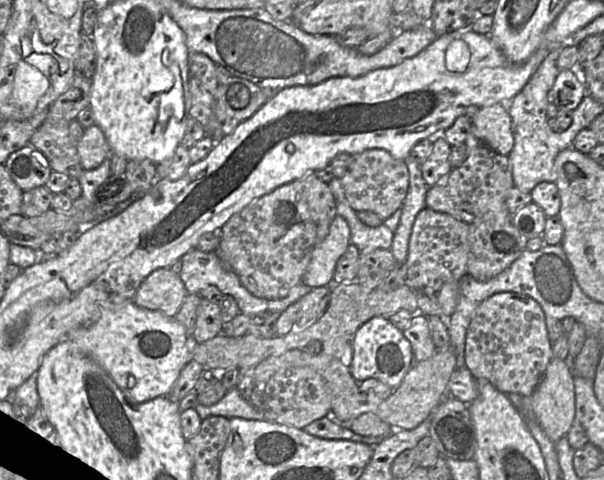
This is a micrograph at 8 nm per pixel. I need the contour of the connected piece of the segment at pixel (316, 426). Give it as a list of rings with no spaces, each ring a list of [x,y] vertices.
[[[325,416],[323,418],[315,420],[303,429],[307,433],[323,439],[352,440],[365,443],[372,447],[375,447],[385,439],[385,437],[383,436],[361,436],[354,431],[345,428],[331,416]]]

